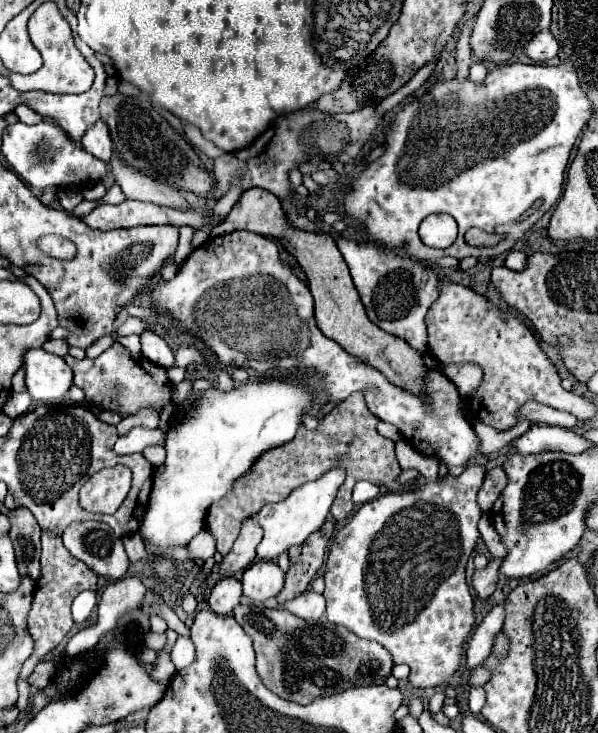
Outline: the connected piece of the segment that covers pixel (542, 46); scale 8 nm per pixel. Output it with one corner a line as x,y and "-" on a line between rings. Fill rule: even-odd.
538,32
526,46
524,46
524,54
528,58
532,58
534,62
546,62
550,58
554,58
558,52
558,42
550,32

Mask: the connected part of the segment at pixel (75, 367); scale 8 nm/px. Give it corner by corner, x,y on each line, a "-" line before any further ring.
122,344
110,346
94,360
90,358
78,360
70,354
64,356
64,360
74,372
74,384
86,392
86,402
96,404
104,410
116,410
122,416
128,416
136,412
140,406
156,406
158,410
162,410
164,402
170,400
172,384
166,378
166,370
142,358
140,354
136,354
134,358
134,354

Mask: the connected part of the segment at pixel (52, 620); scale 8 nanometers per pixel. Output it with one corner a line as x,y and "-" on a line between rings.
42,530
42,578
40,578
40,584
36,584
36,592
34,592
34,600
32,600
32,608
28,612
28,632
34,640
34,652
32,656
24,662
24,668
22,668
18,681
18,700
16,707
20,711
26,711
30,699
30,685
26,680
38,662
44,660
44,656
48,652
52,652
58,642
66,636
66,632
72,628
74,620
72,620
72,614
70,614
70,606
74,602
74,598
82,592
82,590
96,590
96,582
98,582
98,576
86,566
86,564
80,564
80,560
72,558
70,552
64,548
62,544
62,538
54,532
48,532
48,530

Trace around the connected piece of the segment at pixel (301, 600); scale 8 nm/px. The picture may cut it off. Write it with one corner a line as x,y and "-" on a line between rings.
308,590
302,596
298,596
296,600
290,600
288,604
284,604
282,608
292,612
294,616
300,616
302,620
318,620
326,612
326,600
322,594

